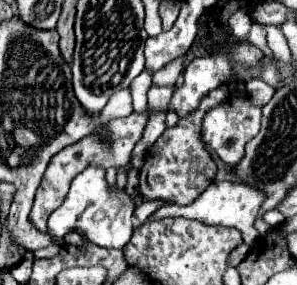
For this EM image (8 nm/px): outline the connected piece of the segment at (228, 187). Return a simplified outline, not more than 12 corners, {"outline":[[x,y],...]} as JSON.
{"outline":[[230,181],[212,183],[190,205],[166,205],[148,221],[184,217],[234,227],[246,245],[264,197]]}

